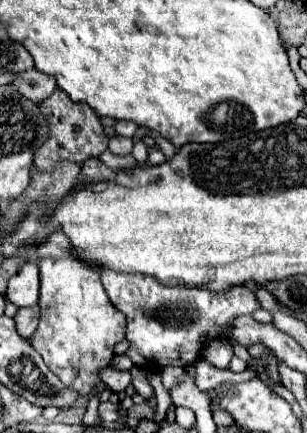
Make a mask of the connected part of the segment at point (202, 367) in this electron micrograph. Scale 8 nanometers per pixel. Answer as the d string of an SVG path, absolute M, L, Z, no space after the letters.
M205 357L197 359L195 367L195 383L201 391L209 391L215 389L221 383L241 383L241 381L249 381L253 377L249 377L251 369L243 371L243 373L233 373L233 371L221 371L215 365L211 365Z

